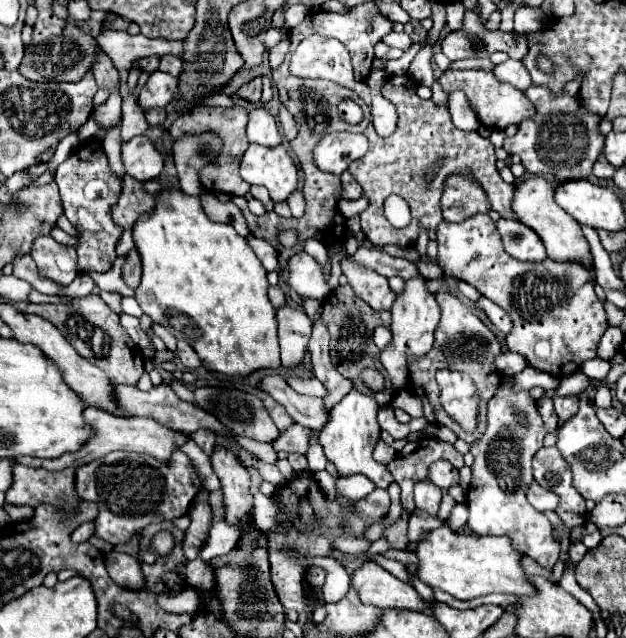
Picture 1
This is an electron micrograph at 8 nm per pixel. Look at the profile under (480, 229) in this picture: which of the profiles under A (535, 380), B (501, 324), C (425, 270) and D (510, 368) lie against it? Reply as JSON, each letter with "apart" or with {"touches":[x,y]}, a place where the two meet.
{"A":{"touches":[544,372]},"B":{"touches":[501,308]},"C":{"touches":[440,267]},"D":{"touches":[519,354]}}

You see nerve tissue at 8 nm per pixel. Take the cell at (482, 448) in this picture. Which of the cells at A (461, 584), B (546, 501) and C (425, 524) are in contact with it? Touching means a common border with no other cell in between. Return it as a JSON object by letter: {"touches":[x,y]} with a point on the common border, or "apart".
{"A":{"touches":[501,535]},"B":{"touches":[527,499]},"C":"apart"}

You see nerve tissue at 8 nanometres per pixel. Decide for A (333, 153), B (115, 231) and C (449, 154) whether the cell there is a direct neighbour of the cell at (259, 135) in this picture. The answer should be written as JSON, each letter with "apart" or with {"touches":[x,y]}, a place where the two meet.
{"A":"apart","B":"apart","C":"apart"}

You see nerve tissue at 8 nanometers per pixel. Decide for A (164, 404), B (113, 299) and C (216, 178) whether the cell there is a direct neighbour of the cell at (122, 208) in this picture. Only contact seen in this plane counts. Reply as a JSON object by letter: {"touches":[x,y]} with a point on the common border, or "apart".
{"A":"apart","B":"apart","C":"apart"}

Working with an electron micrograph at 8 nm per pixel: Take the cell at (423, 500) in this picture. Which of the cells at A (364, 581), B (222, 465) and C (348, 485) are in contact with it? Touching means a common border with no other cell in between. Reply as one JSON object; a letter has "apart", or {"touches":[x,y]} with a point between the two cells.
{"A":"apart","B":"apart","C":"apart"}

